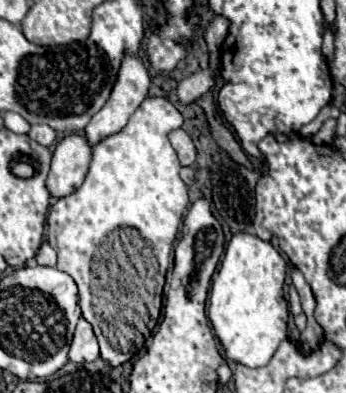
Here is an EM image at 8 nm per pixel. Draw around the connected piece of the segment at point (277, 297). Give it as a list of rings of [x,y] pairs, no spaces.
[[[247,232],[233,234],[221,268],[213,278],[209,298],[209,320],[229,360],[249,368],[265,366],[279,342],[287,338],[289,306],[283,296],[285,276],[287,262],[271,242]]]

